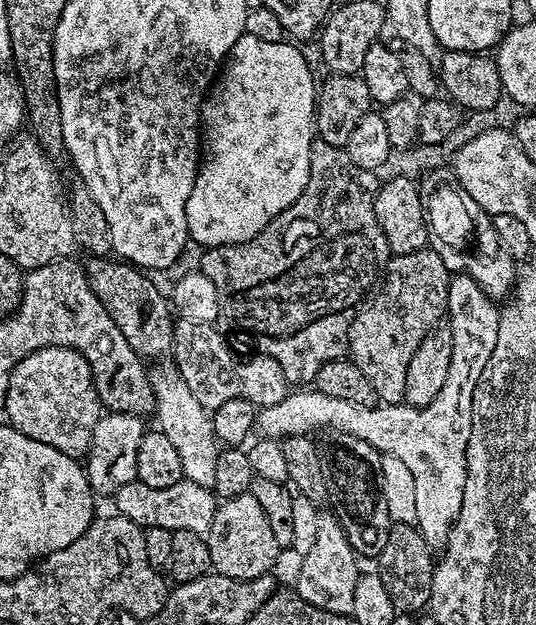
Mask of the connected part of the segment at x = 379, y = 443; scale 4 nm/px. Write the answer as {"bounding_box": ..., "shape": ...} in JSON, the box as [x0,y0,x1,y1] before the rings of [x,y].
{"bounding_box":[256,274,499,549],"shape":[[[455,274],[451,278],[446,309],[452,337],[452,365],[448,365],[448,377],[444,381],[444,389],[440,389],[440,393],[436,393],[436,397],[426,407],[409,405],[357,407],[348,401],[336,401],[336,397],[328,397],[317,389],[294,389],[286,394],[280,405],[263,407],[256,415],[257,434],[268,439],[281,440],[287,435],[310,435],[321,427],[330,427],[331,432],[343,431],[352,437],[360,437],[360,441],[368,441],[368,445],[372,445],[382,455],[396,457],[398,462],[404,465],[408,478],[415,485],[416,526],[431,549],[445,548],[452,525],[458,519],[462,508],[466,480],[466,450],[472,433],[474,390],[480,381],[480,373],[484,373],[484,365],[488,365],[492,357],[492,349],[496,349],[498,332],[499,308],[495,300],[487,296],[484,289],[468,275]]]}

